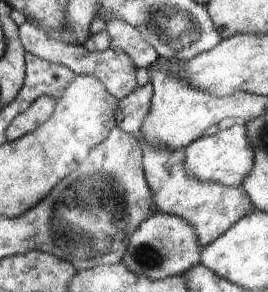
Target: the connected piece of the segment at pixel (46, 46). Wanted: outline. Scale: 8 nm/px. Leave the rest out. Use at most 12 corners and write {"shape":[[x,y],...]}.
{"shape":[[30,21],[16,28],[27,53],[98,75],[118,100],[138,87],[123,48],[87,52],[49,39]]}

